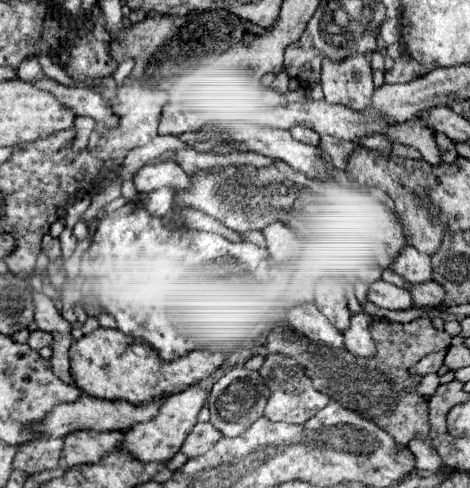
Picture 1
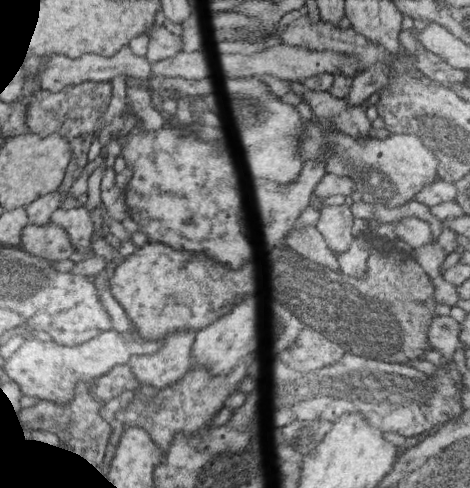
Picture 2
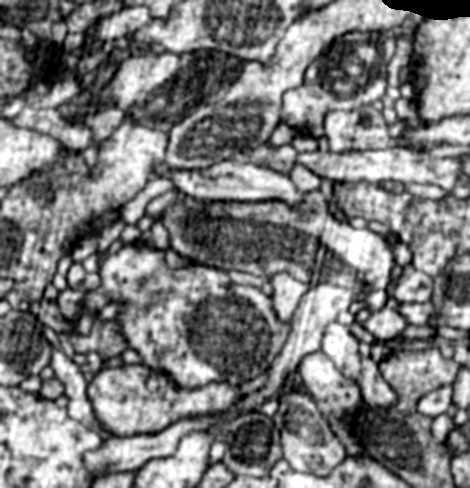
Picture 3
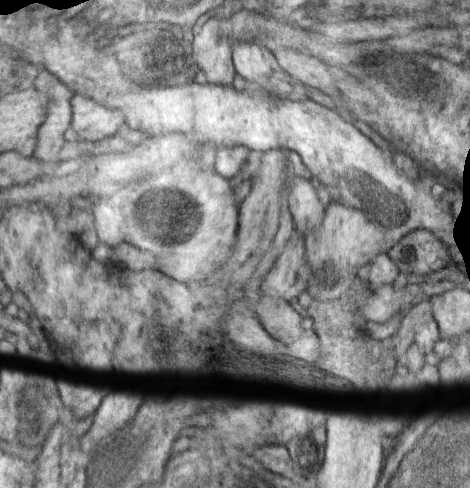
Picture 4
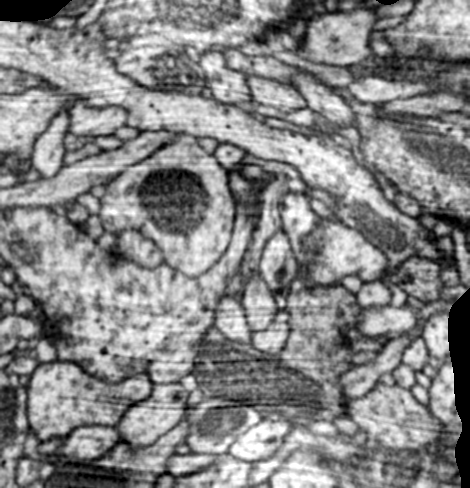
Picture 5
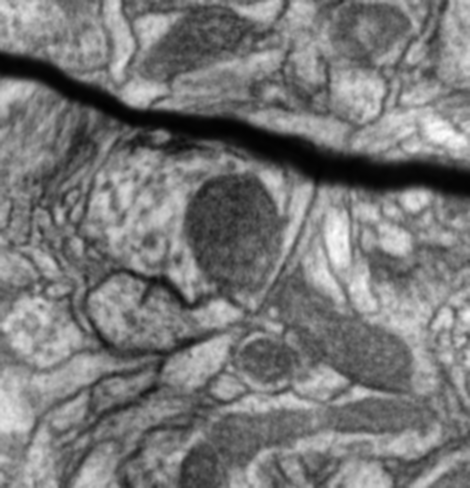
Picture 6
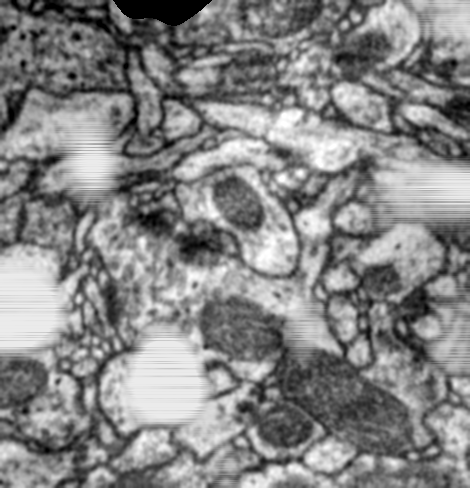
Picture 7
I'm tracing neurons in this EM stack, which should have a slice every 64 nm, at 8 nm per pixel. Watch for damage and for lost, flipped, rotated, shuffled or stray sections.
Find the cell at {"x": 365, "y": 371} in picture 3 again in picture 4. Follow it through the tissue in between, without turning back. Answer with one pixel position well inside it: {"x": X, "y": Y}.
{"x": 306, "y": 348}

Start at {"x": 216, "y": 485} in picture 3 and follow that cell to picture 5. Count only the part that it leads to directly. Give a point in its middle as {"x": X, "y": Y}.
{"x": 180, "y": 467}

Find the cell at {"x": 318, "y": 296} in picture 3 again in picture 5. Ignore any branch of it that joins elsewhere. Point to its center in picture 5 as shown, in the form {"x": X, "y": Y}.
{"x": 276, "y": 262}

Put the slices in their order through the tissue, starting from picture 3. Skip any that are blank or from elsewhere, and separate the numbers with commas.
3, 1, 6, 2, 7, 4, 5

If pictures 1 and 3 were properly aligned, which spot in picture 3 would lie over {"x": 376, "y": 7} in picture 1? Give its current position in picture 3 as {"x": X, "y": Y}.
{"x": 389, "y": 49}

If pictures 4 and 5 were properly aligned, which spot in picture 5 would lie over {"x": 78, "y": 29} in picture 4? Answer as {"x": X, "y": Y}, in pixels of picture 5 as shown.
{"x": 80, "y": 44}

